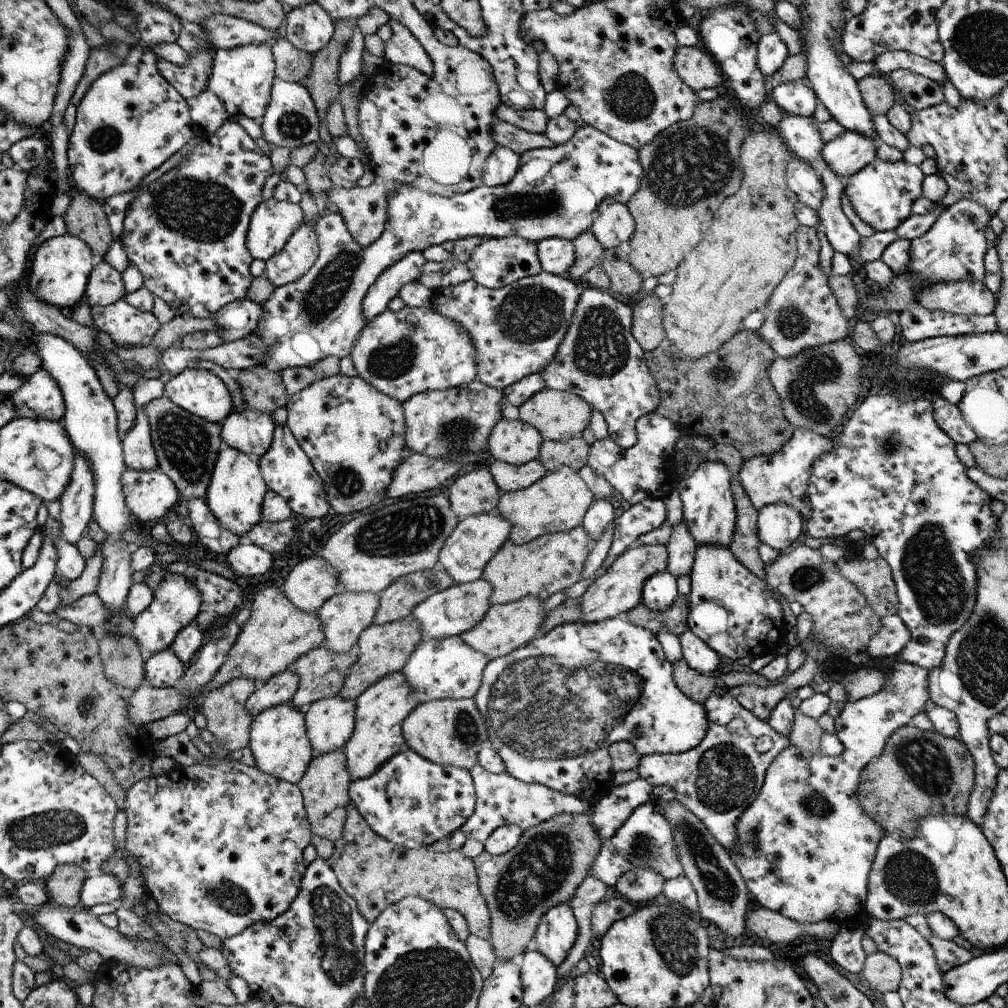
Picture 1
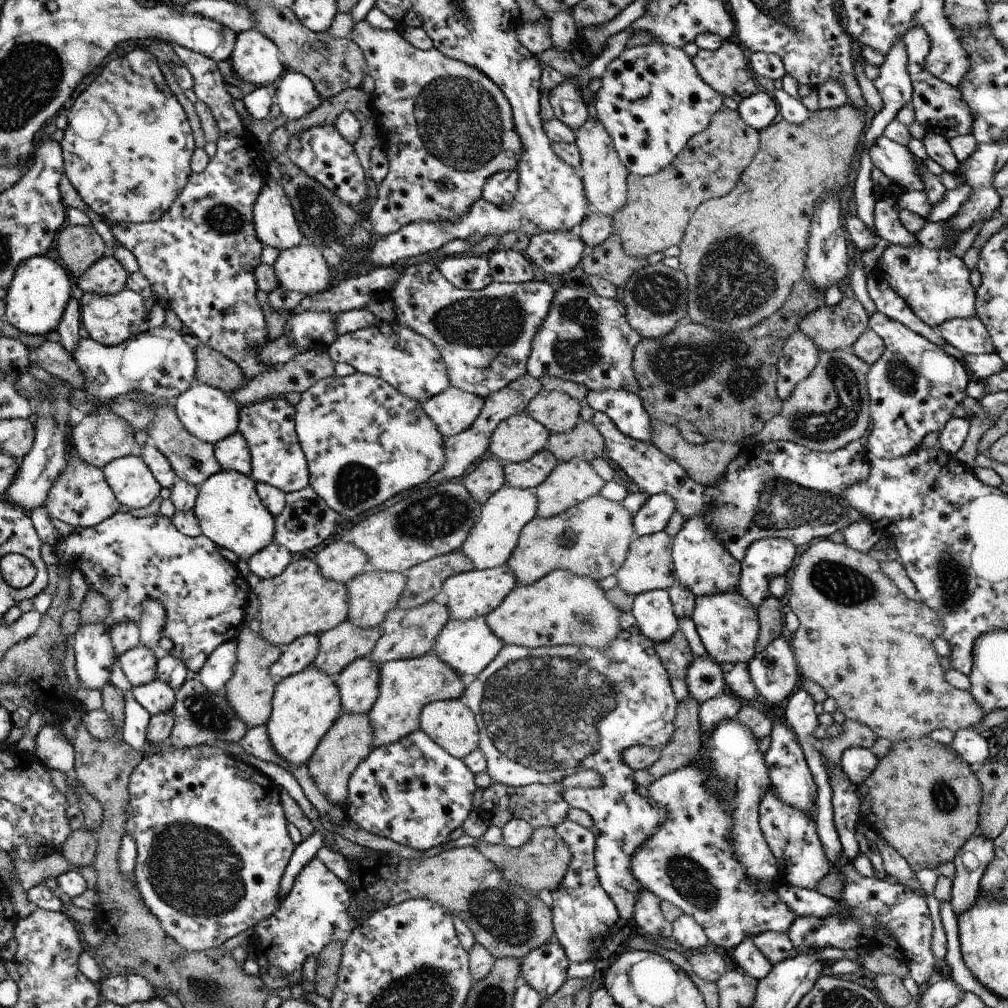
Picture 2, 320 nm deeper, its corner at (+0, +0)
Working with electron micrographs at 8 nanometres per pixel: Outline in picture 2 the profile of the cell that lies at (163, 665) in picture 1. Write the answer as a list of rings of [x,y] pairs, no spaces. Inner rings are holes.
[[[156,678],[148,684],[133,687],[132,694],[152,717],[170,713],[175,705],[174,689]]]

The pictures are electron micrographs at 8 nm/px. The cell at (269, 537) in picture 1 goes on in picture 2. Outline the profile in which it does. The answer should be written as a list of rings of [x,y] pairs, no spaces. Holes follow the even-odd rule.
[[[311,487],[285,493],[285,507],[276,516],[276,537],[274,542],[284,545],[290,552],[312,550],[332,536],[336,530],[339,514]]]

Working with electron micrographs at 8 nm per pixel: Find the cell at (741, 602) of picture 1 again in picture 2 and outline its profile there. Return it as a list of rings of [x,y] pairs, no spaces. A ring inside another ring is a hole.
[[[737,588],[717,595],[696,597],[691,619],[694,621],[707,655],[719,665],[748,663],[754,658],[760,628],[757,610],[739,593]]]

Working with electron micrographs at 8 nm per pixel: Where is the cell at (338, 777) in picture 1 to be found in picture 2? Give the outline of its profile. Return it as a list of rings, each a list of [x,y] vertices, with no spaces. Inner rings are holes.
[[[342,712],[325,734],[324,740],[317,746],[316,752],[310,757],[307,764],[309,775],[312,775],[318,788],[333,805],[341,806],[348,800],[349,778],[357,766],[372,752],[373,742],[373,723],[368,713]]]

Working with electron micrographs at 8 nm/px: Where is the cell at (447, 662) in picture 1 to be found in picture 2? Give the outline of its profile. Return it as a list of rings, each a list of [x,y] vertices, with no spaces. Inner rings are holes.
[[[480,616],[468,621],[450,619],[445,628],[441,630],[441,634],[437,638],[437,645],[430,653],[436,653],[448,666],[453,667],[462,678],[469,680],[484,672],[486,666],[497,657],[504,646],[502,639],[494,634],[485,616]]]

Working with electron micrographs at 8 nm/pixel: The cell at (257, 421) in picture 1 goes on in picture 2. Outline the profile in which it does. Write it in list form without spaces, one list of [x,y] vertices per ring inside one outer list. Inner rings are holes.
[[[236,432],[213,444],[216,460],[225,471],[236,471],[251,476],[251,450],[245,438]]]

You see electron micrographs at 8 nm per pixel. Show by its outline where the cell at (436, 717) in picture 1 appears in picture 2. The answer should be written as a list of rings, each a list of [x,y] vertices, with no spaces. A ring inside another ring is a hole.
[[[463,699],[438,700],[426,705],[420,730],[459,759],[468,757],[480,745],[480,725]]]

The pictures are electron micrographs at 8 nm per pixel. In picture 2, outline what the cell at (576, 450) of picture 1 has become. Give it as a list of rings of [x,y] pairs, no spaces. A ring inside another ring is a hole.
[[[582,421],[572,430],[564,433],[551,433],[547,448],[552,451],[552,454],[554,454],[560,462],[569,461],[576,457],[582,457],[588,462],[592,462],[602,454],[604,443],[605,437],[601,434],[601,431],[597,429],[597,426],[594,423],[592,421]]]

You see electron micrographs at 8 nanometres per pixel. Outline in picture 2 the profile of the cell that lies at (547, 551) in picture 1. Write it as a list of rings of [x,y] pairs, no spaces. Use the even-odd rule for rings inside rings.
[[[601,493],[587,498],[576,506],[557,514],[556,517],[534,517],[521,533],[517,548],[513,550],[508,565],[517,577],[518,584],[532,585],[540,581],[548,573],[556,569],[568,569],[577,575],[586,575],[594,580],[602,580],[615,575],[617,570],[625,564],[626,557],[632,547],[636,535],[635,514],[629,511],[621,502],[616,502]]]

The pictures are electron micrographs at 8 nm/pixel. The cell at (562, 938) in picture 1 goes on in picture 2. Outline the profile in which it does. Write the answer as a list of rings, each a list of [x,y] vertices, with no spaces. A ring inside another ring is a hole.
[[[551,940],[546,946],[534,949],[523,958],[521,983],[538,991],[544,1003],[568,980],[566,971],[569,963],[564,948],[556,940]]]

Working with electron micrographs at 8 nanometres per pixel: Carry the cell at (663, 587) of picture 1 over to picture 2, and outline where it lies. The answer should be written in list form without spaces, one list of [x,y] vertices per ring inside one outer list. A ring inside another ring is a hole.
[[[667,589],[635,595],[631,612],[636,618],[637,632],[651,640],[654,646],[670,640],[679,629],[679,620]]]

